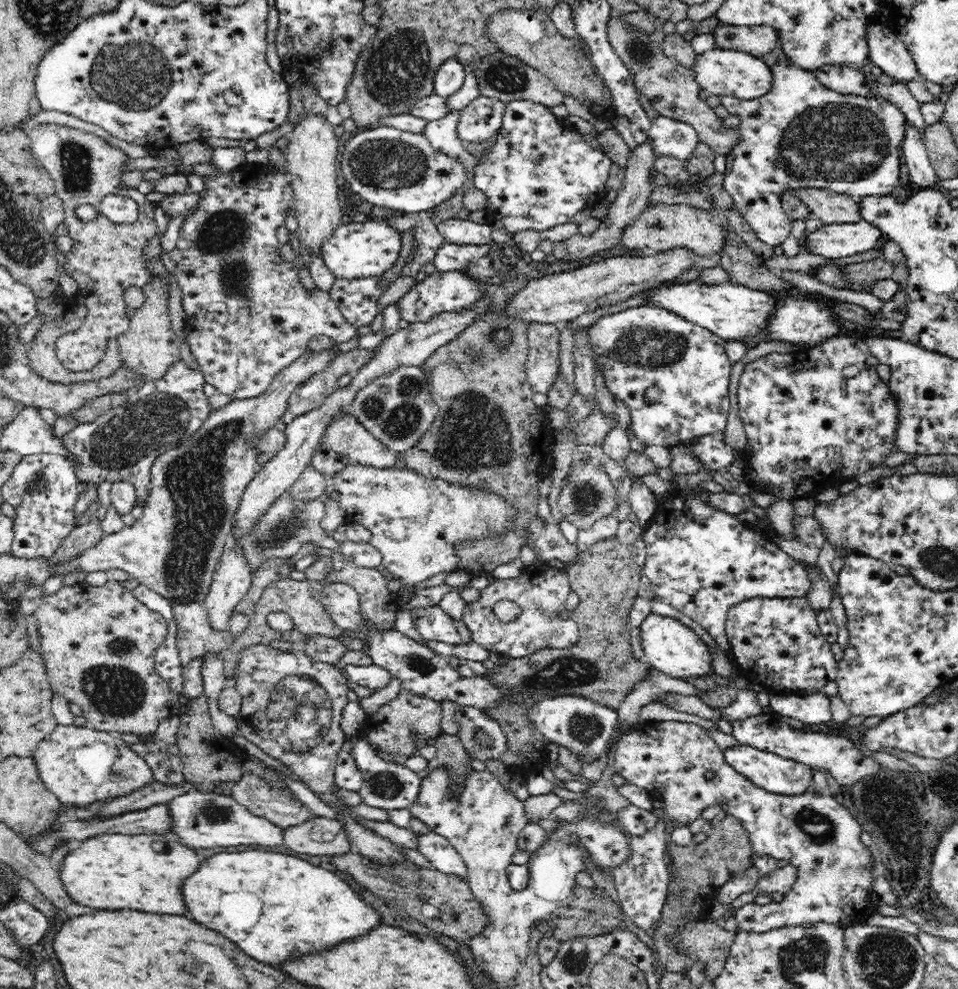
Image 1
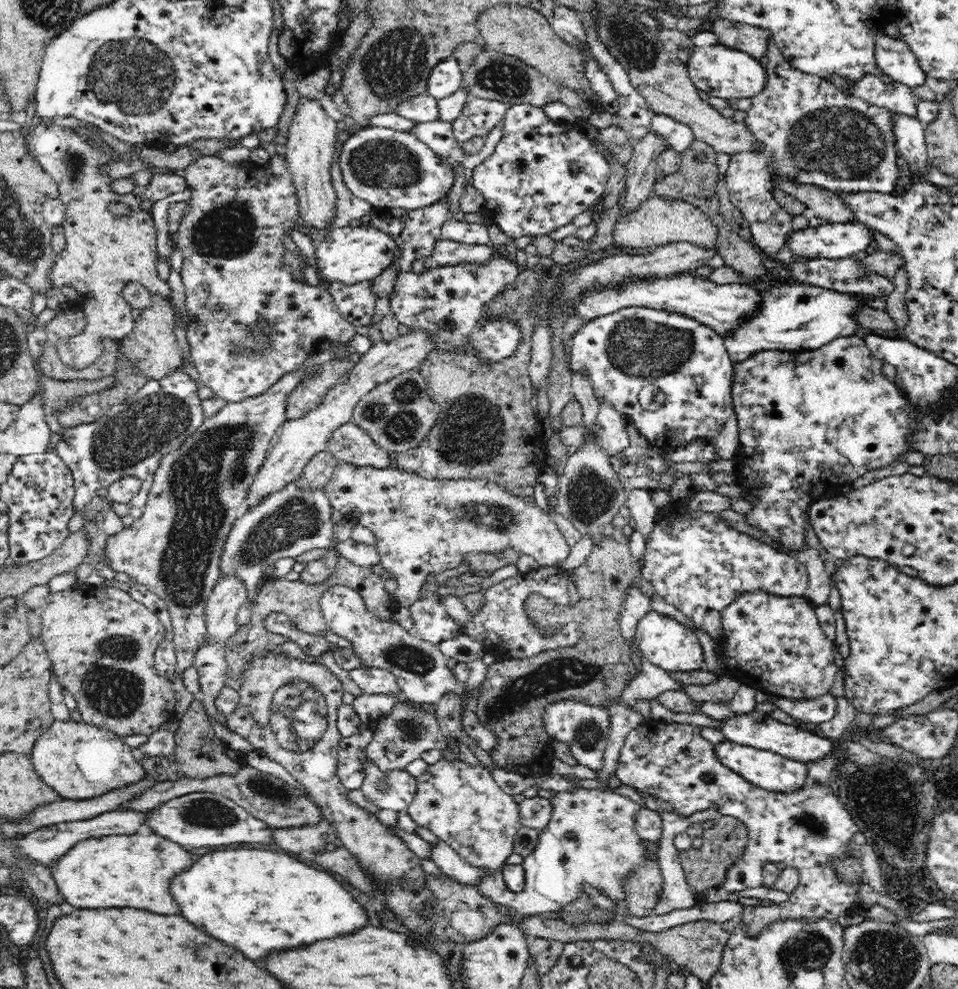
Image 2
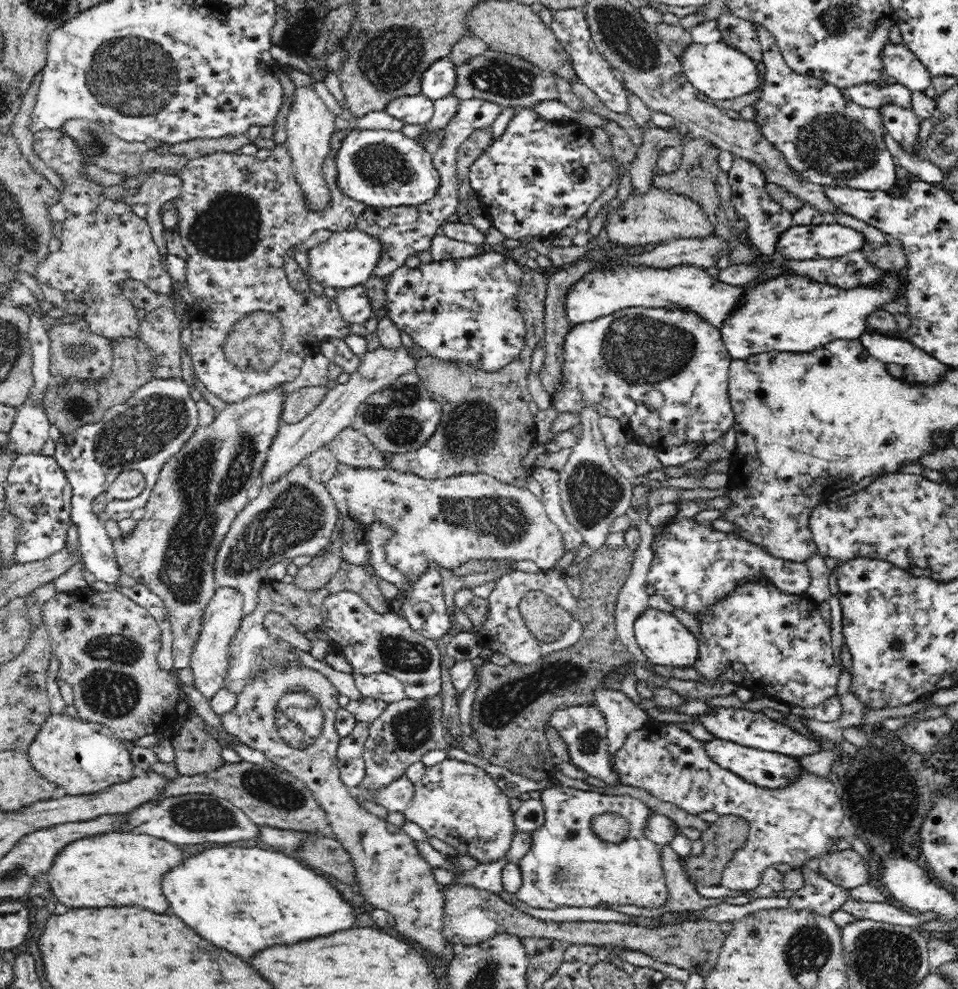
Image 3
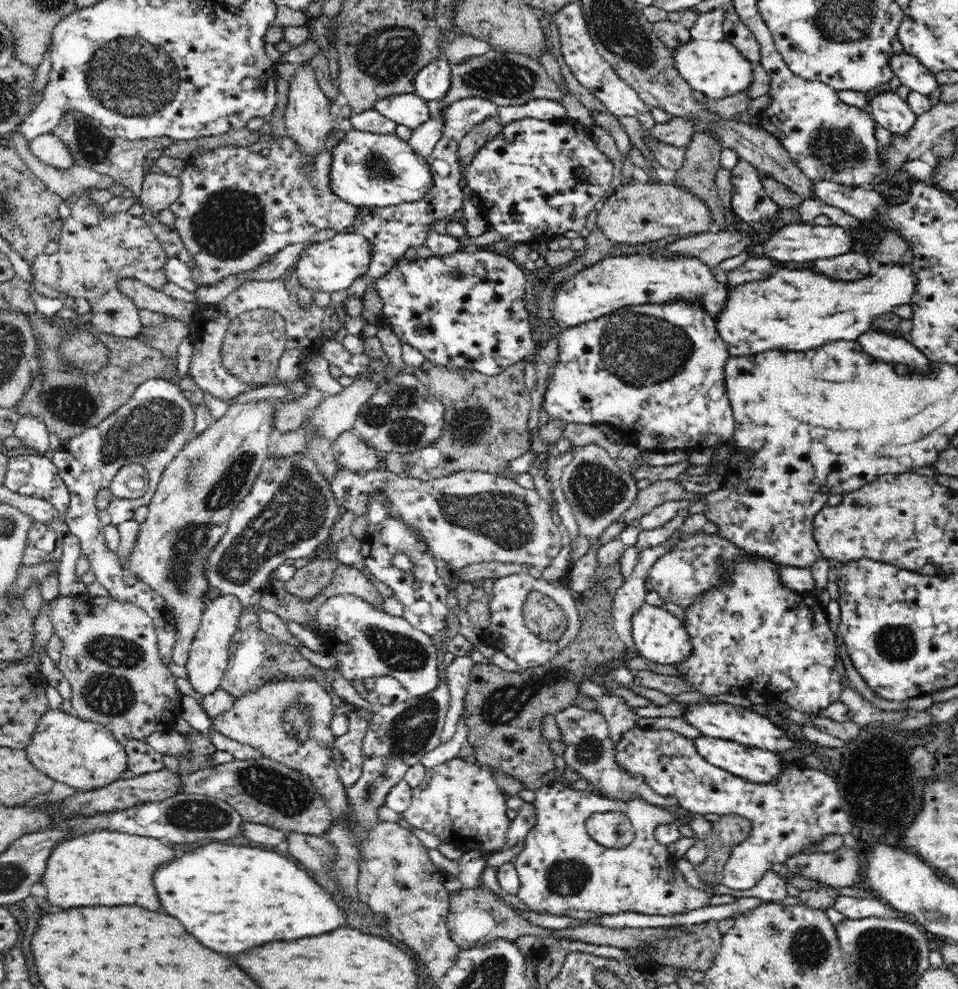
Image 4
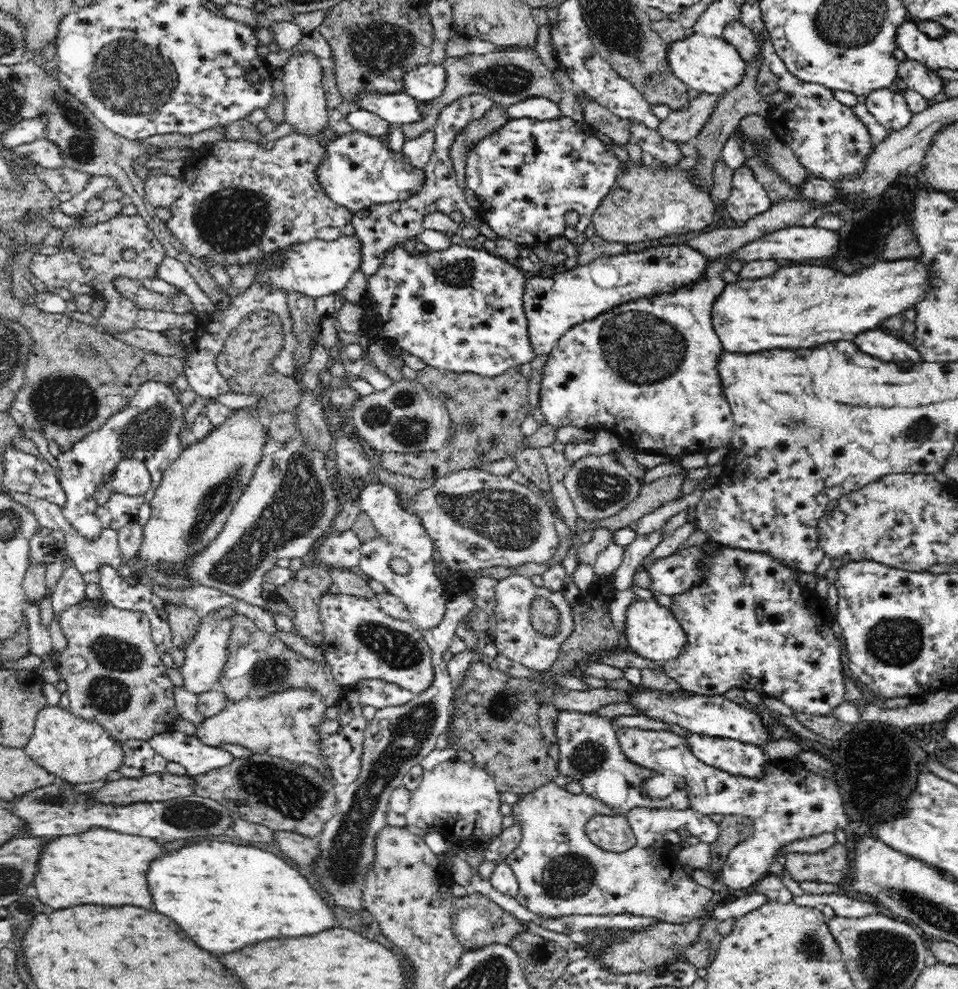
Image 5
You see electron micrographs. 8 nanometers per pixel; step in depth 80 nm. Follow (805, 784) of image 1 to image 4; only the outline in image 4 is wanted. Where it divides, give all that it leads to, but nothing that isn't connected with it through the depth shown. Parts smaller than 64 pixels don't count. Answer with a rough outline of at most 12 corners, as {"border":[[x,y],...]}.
{"border":[[704,735],[694,744],[710,764],[748,782],[773,783],[780,755]]}

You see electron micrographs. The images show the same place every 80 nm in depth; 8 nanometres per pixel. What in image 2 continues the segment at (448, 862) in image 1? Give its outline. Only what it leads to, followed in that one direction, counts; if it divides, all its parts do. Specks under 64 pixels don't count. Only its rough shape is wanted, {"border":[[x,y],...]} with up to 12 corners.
{"border":[[447,842],[430,843],[444,875],[476,887],[488,868],[470,865]]}

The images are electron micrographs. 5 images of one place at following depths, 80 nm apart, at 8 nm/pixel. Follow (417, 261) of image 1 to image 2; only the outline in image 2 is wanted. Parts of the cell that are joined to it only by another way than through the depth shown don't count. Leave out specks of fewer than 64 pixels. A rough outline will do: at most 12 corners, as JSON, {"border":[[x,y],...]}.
{"border":[[446,198],[416,211],[372,207],[362,225],[397,244],[392,268],[431,256],[450,218]]}

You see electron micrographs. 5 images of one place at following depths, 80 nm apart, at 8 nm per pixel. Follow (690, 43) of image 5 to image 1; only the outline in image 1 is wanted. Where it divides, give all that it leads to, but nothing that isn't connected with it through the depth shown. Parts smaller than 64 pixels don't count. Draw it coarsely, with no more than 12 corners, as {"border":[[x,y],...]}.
{"border":[[716,47],[692,70],[717,97],[769,94],[770,66],[748,52]]}

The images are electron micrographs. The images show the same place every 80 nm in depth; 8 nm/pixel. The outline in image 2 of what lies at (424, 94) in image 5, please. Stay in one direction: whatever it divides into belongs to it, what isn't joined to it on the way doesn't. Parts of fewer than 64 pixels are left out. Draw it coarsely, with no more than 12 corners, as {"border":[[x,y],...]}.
{"border":[[453,56],[430,72],[427,95],[441,100],[463,86]]}

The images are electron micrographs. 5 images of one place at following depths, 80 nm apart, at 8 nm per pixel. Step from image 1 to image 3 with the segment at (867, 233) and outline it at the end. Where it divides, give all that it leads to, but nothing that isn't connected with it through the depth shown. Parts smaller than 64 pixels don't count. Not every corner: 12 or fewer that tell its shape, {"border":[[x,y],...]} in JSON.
{"border":[[827,220],[792,225],[778,239],[782,260],[838,258],[865,235]]}

